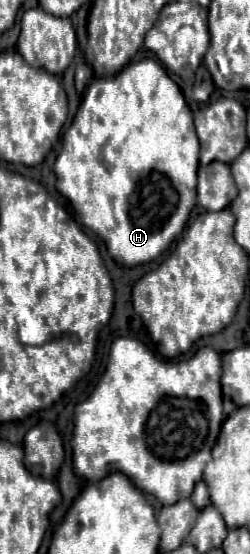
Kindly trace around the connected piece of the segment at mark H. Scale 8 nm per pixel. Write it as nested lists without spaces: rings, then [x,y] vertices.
[[[145,58],[131,62],[117,76],[94,78],[87,86],[71,126],[62,135],[55,186],[73,204],[81,222],[105,240],[117,264],[137,266],[155,260],[183,232],[195,206],[197,164],[199,140],[193,113],[165,68],[157,60]]]

